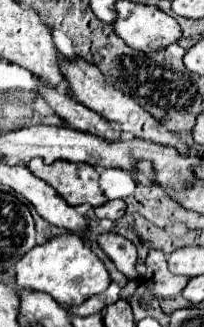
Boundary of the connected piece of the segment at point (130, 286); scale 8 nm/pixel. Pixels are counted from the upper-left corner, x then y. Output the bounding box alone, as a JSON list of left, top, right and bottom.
[98,233,136,299]

